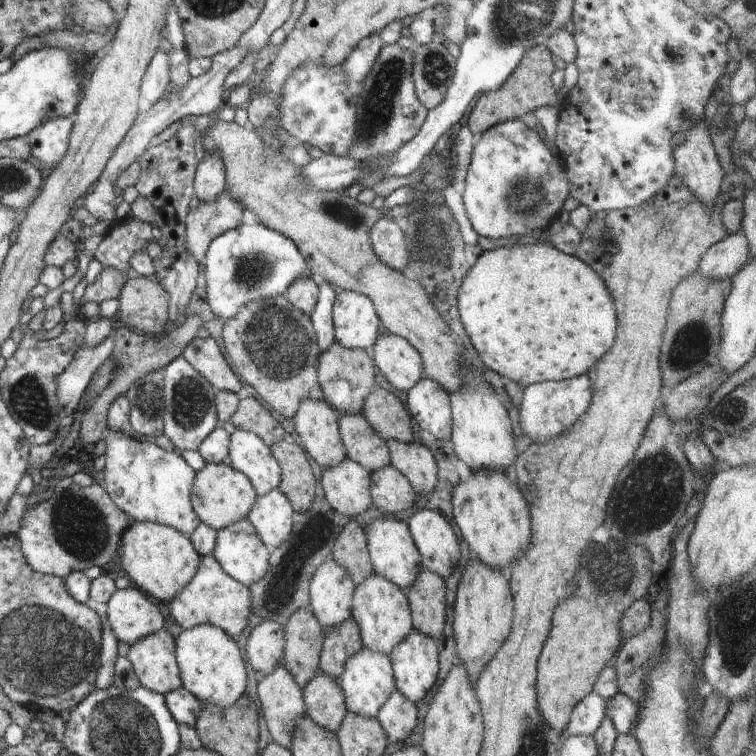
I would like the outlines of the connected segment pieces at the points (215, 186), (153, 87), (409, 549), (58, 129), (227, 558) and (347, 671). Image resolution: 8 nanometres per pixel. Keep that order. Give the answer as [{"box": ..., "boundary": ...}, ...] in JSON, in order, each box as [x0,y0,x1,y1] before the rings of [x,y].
[{"box":[194,152,225,202],"boundary":[[[207,152],[196,167],[194,194],[202,202],[216,202],[225,189],[225,166],[216,152]]]},{"box":[139,50,170,105],"boundary":[[[157,50],[140,84],[139,96],[152,105],[164,97],[170,87],[170,58],[168,52]]]},{"box":[365,516,424,590],"boundary":[[[390,516],[375,519],[372,524],[365,528],[367,533],[368,554],[372,560],[374,573],[383,576],[386,580],[406,590],[414,584],[418,572],[424,567],[420,560],[420,552],[416,550],[416,544],[410,534],[409,528],[404,521],[395,521]]]},{"box":[28,118,73,174],"boundary":[[[52,118],[28,134],[30,154],[40,160],[43,174],[52,172],[64,158],[72,127],[73,121],[70,118]]]},{"box":[214,519,270,587],"boundary":[[[248,519],[217,530],[214,558],[228,576],[248,587],[268,572],[270,553]]]},{"box":[338,647,396,718],"boundary":[[[362,647],[354,656],[350,656],[344,664],[344,672],[338,679],[345,698],[348,711],[364,716],[376,718],[380,707],[396,692],[396,680],[389,655]]]}]

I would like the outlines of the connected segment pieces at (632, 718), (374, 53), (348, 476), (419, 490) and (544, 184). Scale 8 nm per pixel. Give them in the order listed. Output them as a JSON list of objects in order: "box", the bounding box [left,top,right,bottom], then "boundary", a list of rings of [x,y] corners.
[{"box":[605,691,639,734],"boundary":[[[619,691],[606,701],[605,716],[610,716],[617,733],[628,734],[635,729],[638,721],[639,704]]]},{"box":[342,34,383,83],"boundary":[[[380,34],[363,38],[342,62],[342,70],[346,72],[348,80],[361,83],[376,64],[383,46]]]},{"box":[322,459,372,519],"boundary":[[[346,459],[322,472],[322,490],[330,506],[342,516],[354,519],[372,504],[370,472]]]},{"box":[386,440,438,498],"boundary":[[[387,440],[386,446],[388,446],[388,452],[390,452],[390,465],[408,478],[414,492],[428,498],[432,494],[432,490],[436,488],[436,482],[438,482],[438,466],[430,449],[418,444],[415,440],[409,443]]]},{"box":[460,119,570,240],"boundary":[[[516,119],[500,122],[482,134],[478,144],[473,146],[465,184],[460,190],[466,216],[478,236],[498,240],[548,228],[550,222],[559,216],[564,201],[569,196],[570,184],[563,166],[552,156],[549,146],[545,145],[535,130]]]}]

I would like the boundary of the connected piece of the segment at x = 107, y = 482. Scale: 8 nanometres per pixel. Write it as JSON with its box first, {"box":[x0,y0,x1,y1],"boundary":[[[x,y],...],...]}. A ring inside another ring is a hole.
{"box":[103,430,201,538],"boundary":[[[107,430],[103,487],[114,504],[132,521],[171,526],[188,538],[201,523],[193,510],[190,494],[195,471],[177,452],[168,452],[148,440]]]}

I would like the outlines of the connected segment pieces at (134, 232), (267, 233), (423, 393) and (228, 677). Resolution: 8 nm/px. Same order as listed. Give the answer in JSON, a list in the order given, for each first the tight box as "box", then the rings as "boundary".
[{"box":[93,216,155,271],"boundary":[[[133,216],[126,222],[114,220],[112,227],[96,248],[93,258],[96,258],[103,268],[128,271],[131,267],[130,258],[147,252],[148,244],[155,240],[152,235],[153,226],[153,223],[142,222]]]},{"box":[202,223,312,321],"boundary":[[[241,223],[217,236],[208,245],[202,263],[206,276],[206,302],[210,310],[225,321],[232,320],[244,304],[285,295],[290,284],[302,276],[312,277],[300,248],[296,248],[296,244],[282,232],[262,223]]]},{"box":[407,378,452,442],"boundary":[[[422,378],[407,392],[411,420],[434,438],[447,442],[452,436],[449,393],[432,379]]]},{"box":[175,624,246,708],"boundary":[[[201,624],[188,630],[182,629],[175,639],[175,646],[183,687],[201,703],[230,708],[245,695],[246,667],[242,652],[235,639],[230,638],[222,628]]]}]

